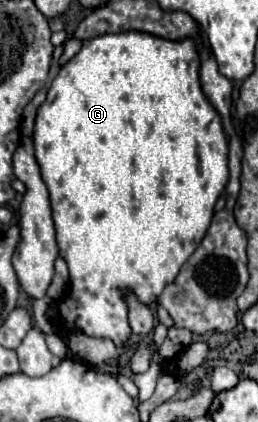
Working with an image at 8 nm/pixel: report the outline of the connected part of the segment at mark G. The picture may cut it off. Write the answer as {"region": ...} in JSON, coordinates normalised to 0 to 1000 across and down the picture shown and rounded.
{"region":[[[496,73],[496,78],[395,83],[395,88],[326,97],[310,126],[279,145],[264,145],[194,197],[186,230],[155,249],[147,273],[140,273],[132,353],[140,353],[140,382],[163,405],[163,424],[194,453],[194,486],[209,505],[209,538],[217,538],[217,571],[225,571],[233,609],[248,609],[271,637],[279,685],[256,694],[256,704],[225,713],[225,746],[256,784],[295,780],[341,799],[434,803],[450,822],[504,827],[512,780],[496,775],[496,718],[488,718],[496,694],[519,694],[535,713],[558,723],[605,718],[636,680],[682,661],[698,633],[744,604],[744,590],[775,581],[822,524],[829,481],[884,434],[884,344],[876,344],[857,277],[775,211],[767,159],[775,159],[775,135],[760,126],[752,97],[651,97],[651,92],[574,83],[574,78]]]}

